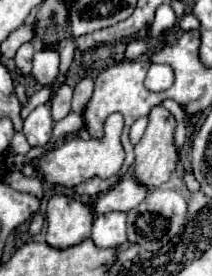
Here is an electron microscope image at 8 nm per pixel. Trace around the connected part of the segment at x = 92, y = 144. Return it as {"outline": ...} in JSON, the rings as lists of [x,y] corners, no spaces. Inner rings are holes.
{"outline":[[[119,113],[110,115],[104,124],[104,134],[101,139],[87,139],[83,141],[81,137],[75,137],[71,141],[65,141],[61,147],[51,149],[47,155],[39,159],[39,173],[47,177],[51,183],[65,185],[65,187],[75,187],[85,179],[91,177],[101,177],[109,179],[117,175],[117,171],[123,165],[125,151],[121,144],[121,134],[124,126],[123,116]]]}

